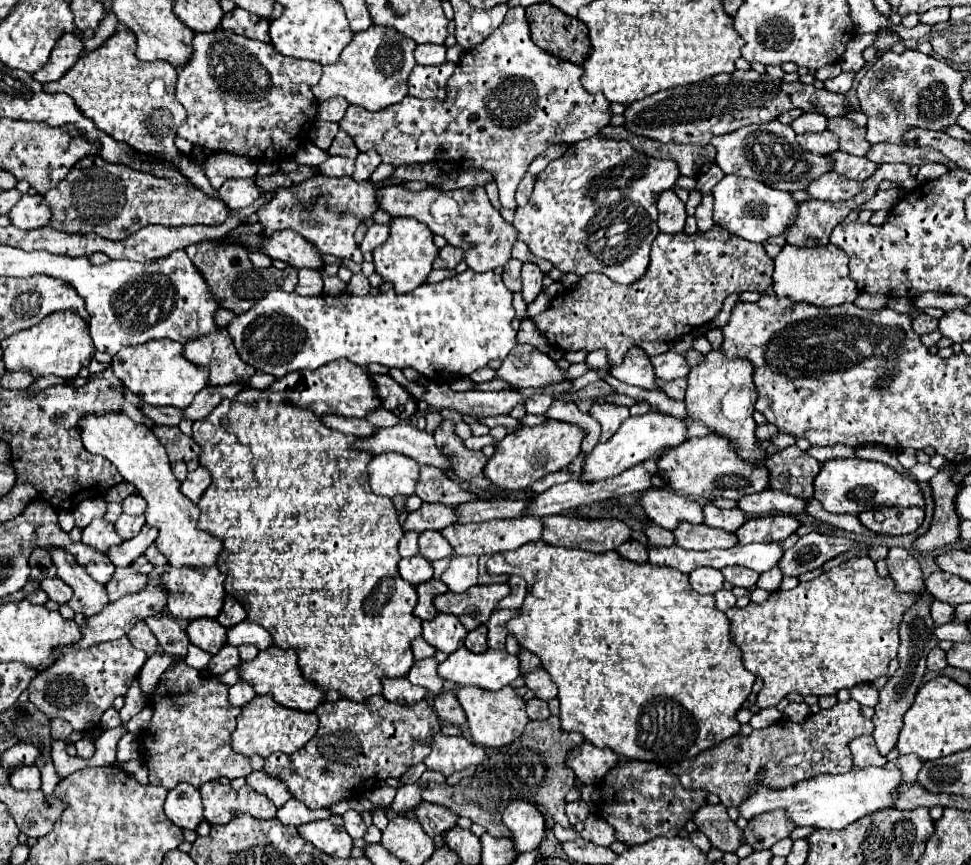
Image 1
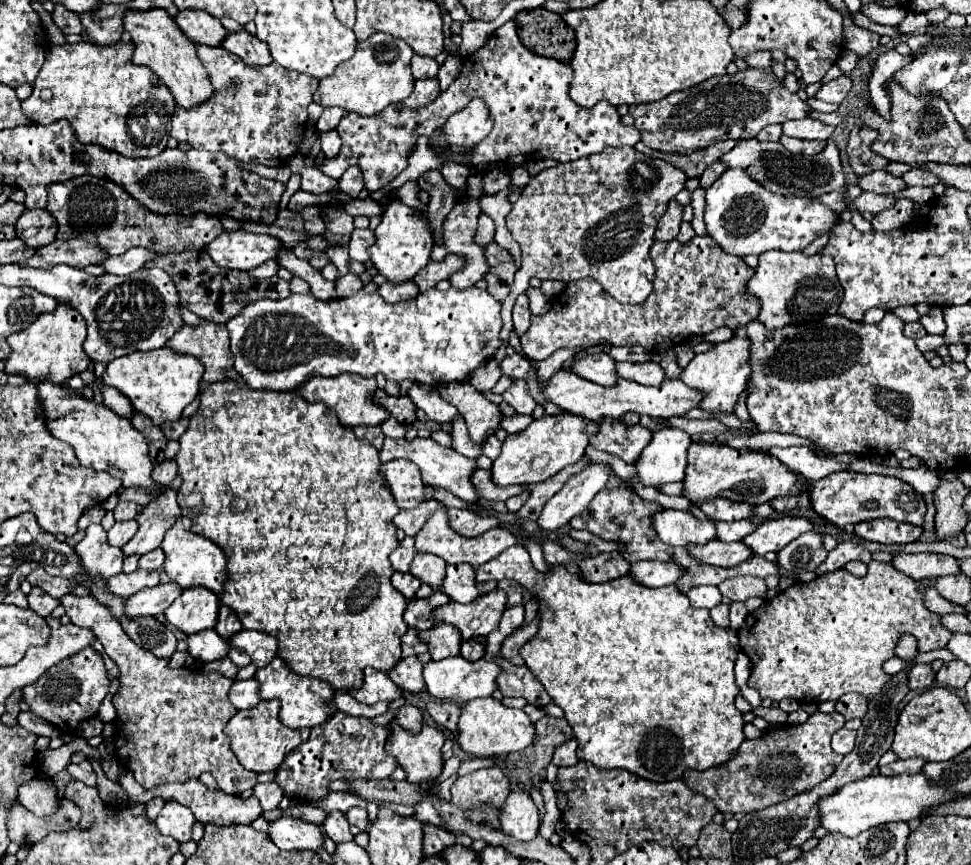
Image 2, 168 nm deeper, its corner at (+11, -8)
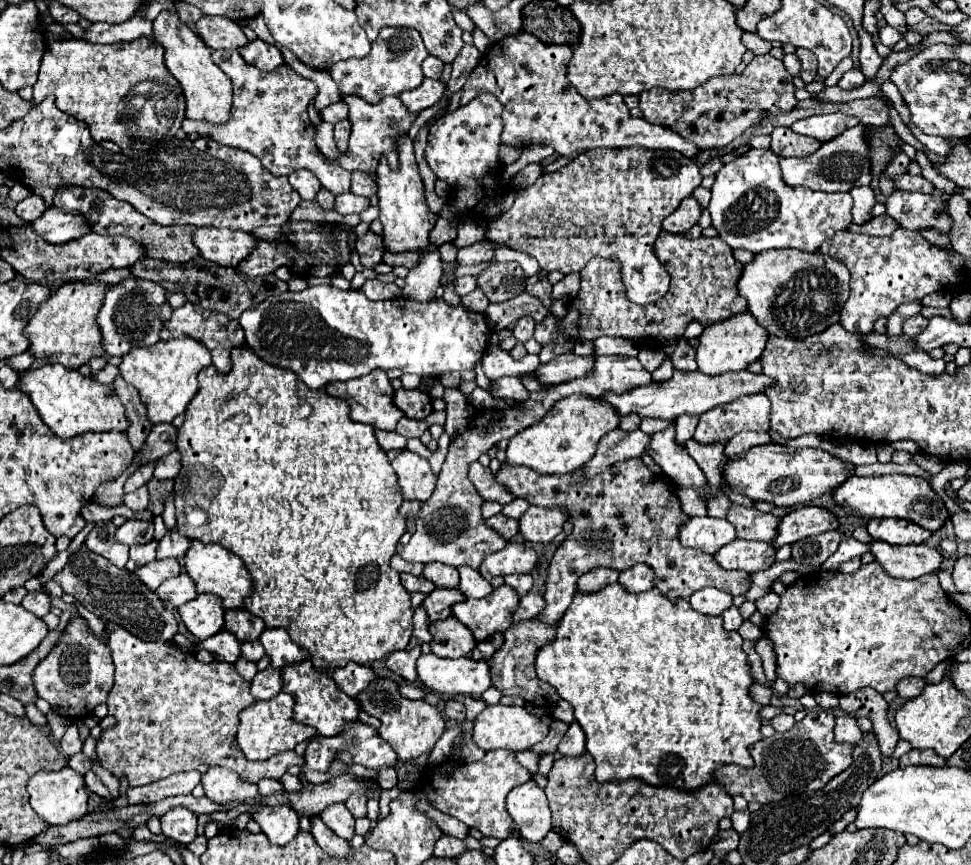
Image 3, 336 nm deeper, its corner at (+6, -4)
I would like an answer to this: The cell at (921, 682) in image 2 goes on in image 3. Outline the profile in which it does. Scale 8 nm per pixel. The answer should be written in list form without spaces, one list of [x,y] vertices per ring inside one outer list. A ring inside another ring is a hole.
[[[913,676],[913,678],[905,678],[905,680],[901,680],[899,684],[897,684],[897,694],[901,696],[901,698],[915,698],[915,696],[919,696],[923,690],[925,690],[925,686],[927,686],[927,680],[925,678],[917,678],[917,676]]]

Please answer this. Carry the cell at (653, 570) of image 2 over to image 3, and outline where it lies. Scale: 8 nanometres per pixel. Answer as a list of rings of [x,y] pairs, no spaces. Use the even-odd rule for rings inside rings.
[[[635,564],[619,574],[619,582],[629,592],[645,592],[655,586],[655,570],[647,564]]]

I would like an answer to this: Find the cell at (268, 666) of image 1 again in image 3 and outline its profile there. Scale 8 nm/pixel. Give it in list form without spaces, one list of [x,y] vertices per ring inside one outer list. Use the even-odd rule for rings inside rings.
[[[303,660],[303,662],[283,666],[281,678],[283,678],[281,690],[295,698],[295,708],[293,708],[295,710],[295,714],[293,714],[295,722],[309,724],[309,726],[317,728],[317,732],[323,734],[323,736],[335,736],[343,730],[345,720],[357,720],[357,714],[359,714],[357,702],[353,698],[349,698],[329,674],[317,672],[313,668],[311,660]]]

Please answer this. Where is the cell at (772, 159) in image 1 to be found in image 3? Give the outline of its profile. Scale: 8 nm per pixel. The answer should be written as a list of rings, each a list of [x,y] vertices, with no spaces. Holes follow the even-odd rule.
[[[857,124],[843,134],[835,136],[829,142],[823,142],[821,148],[805,158],[787,158],[779,156],[779,168],[785,184],[803,186],[821,192],[847,192],[853,186],[863,186],[871,182],[869,174],[869,152],[865,144],[865,126]]]

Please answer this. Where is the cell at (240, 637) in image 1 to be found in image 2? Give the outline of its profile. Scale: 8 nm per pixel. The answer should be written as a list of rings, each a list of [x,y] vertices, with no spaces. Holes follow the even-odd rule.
[[[242,630],[236,636],[232,636],[230,646],[244,648],[244,652],[252,658],[252,664],[258,668],[264,668],[272,662],[274,656],[278,656],[278,640],[276,636],[262,634],[256,630]]]

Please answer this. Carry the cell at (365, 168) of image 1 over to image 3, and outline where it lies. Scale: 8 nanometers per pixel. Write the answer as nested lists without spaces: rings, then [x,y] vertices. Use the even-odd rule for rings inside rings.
[[[353,172],[353,176],[351,176],[351,192],[357,194],[357,196],[371,198],[377,192],[373,176],[369,176],[365,172]]]

